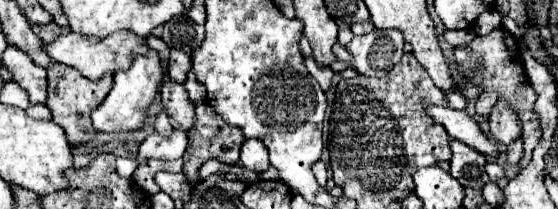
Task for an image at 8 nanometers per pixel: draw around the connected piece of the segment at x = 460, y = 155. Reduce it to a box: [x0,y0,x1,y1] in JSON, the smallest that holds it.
[449,140,489,190]

